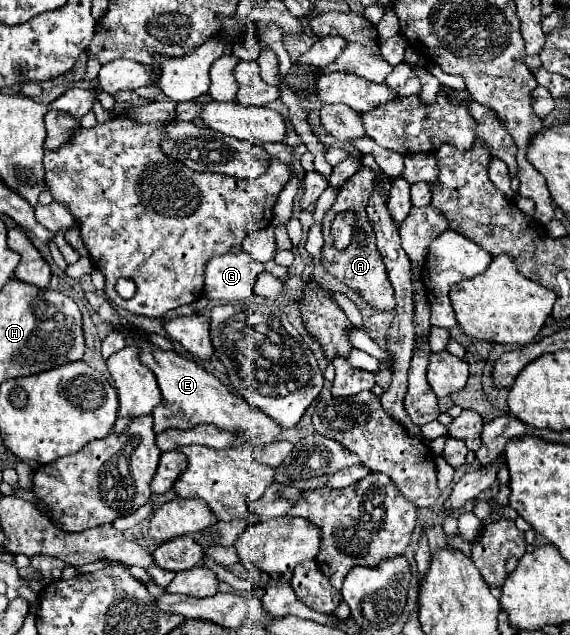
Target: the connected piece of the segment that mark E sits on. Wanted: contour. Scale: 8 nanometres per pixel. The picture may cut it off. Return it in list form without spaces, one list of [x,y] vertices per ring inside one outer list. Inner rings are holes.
[[[127,335],[127,341],[135,341],[135,345],[141,349],[141,361],[149,365],[159,381],[163,401],[153,409],[155,433],[161,433],[165,429],[191,429],[201,423],[213,423],[221,431],[229,431],[237,437],[233,441],[233,447],[245,443],[251,443],[253,447],[263,447],[279,441],[281,427],[269,415],[243,401],[243,397],[233,395],[215,375],[207,373],[195,361],[185,359],[175,351],[161,351],[139,335]]]

